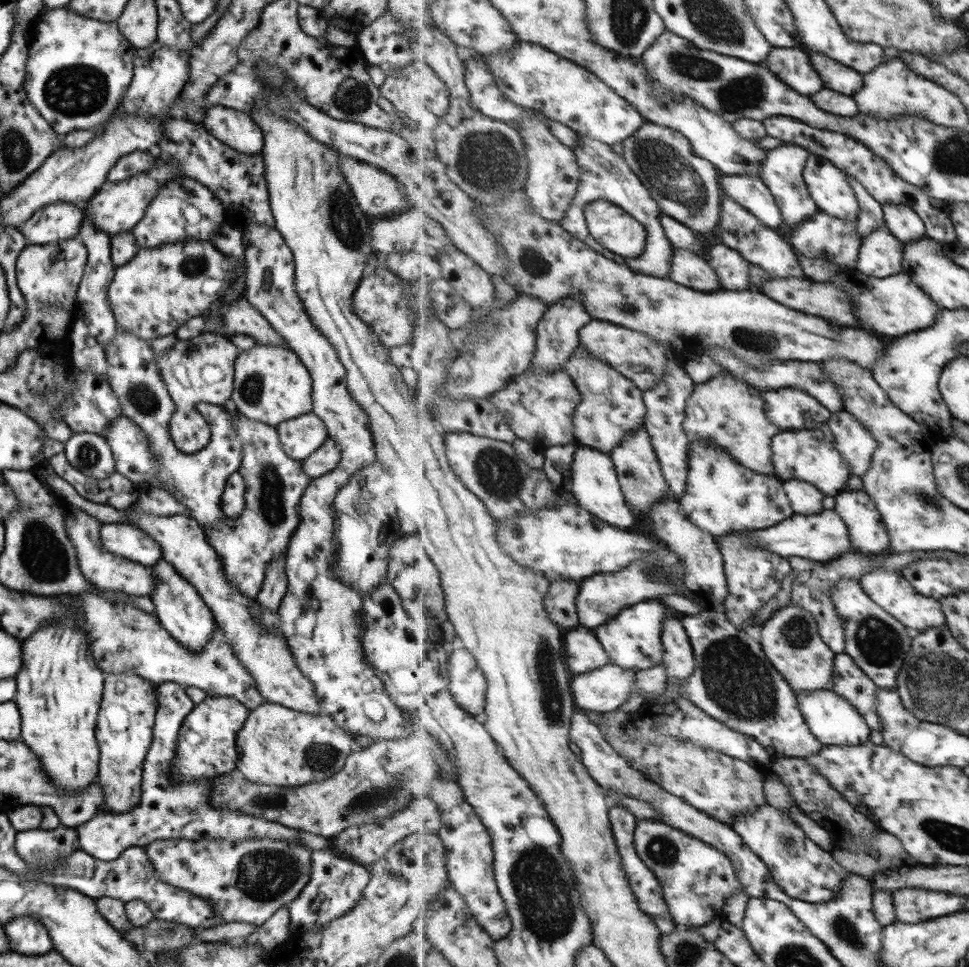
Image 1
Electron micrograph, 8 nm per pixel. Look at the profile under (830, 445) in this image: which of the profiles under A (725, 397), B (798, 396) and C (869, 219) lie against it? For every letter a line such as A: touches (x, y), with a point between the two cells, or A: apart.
A: touches (772, 452)
B: touches (805, 427)
C: apart

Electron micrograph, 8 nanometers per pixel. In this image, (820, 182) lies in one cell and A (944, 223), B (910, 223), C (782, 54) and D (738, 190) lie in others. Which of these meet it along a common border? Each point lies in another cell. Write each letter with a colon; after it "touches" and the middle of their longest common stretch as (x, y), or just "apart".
A: touches (831, 163)
B: apart
C: apart
D: apart

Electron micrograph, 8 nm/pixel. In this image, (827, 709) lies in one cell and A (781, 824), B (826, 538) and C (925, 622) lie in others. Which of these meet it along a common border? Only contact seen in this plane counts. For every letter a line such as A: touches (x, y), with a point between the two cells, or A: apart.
A: apart
B: apart
C: apart

